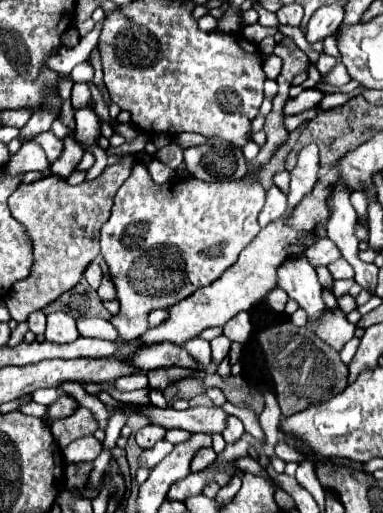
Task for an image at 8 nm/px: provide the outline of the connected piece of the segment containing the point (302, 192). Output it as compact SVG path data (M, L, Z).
M306 145L298 153L298 163L290 171L290 189L288 189L288 209L284 215L290 215L306 195L312 193L316 181L318 181L318 147L316 145Z

